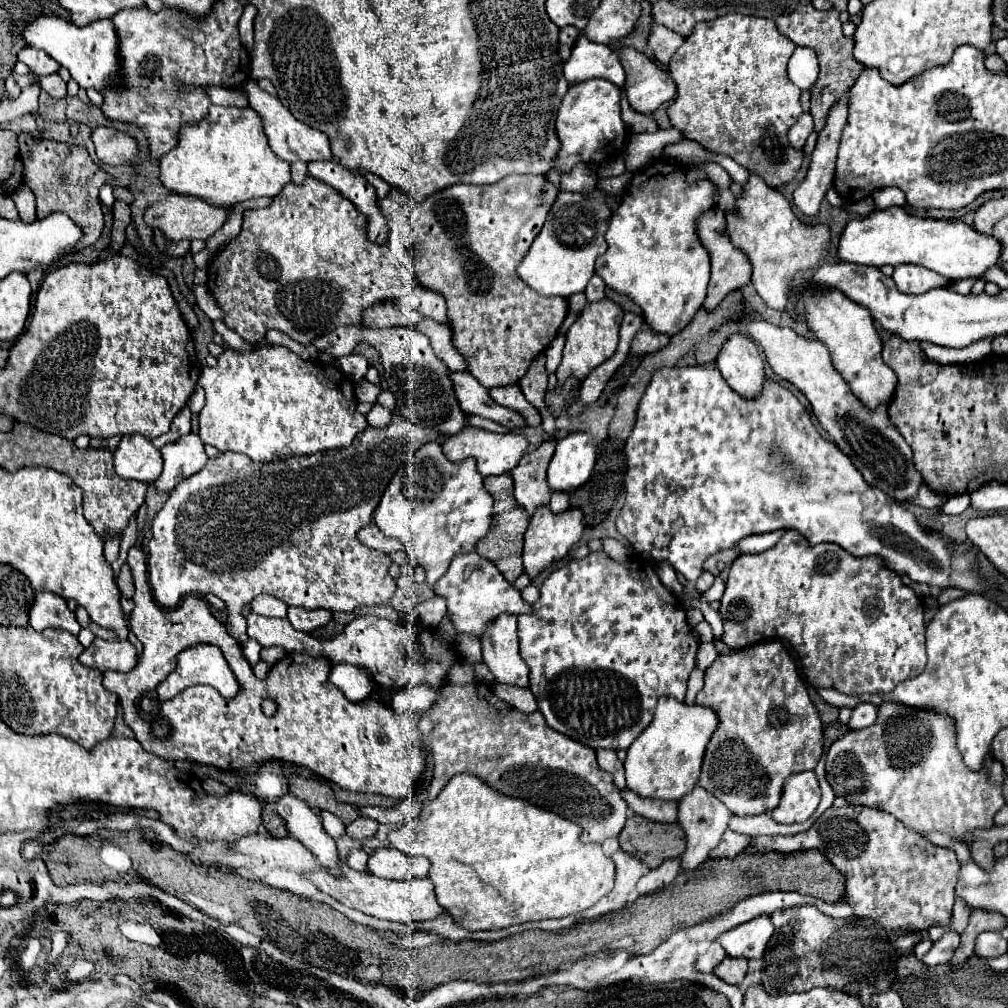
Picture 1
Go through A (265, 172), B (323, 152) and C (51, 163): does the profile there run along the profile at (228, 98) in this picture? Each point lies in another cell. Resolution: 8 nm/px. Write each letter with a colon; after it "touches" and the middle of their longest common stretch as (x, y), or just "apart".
A: touches (229, 106)
B: touches (246, 96)
C: apart

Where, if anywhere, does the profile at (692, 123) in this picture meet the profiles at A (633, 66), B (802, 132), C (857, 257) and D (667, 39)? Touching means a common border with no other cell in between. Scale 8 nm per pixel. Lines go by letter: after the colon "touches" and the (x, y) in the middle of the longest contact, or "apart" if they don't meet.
A: touches (676, 88)
B: touches (788, 137)
C: apart
D: touches (677, 50)

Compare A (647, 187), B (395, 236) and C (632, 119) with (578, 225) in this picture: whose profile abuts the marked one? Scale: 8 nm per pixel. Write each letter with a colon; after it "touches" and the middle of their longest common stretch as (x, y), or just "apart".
A: touches (605, 241)
B: touches (527, 252)
C: apart

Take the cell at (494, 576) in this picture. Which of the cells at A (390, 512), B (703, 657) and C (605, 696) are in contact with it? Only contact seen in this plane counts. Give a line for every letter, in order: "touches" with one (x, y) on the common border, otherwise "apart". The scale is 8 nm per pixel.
A: touches (440, 577)
B: apart
C: touches (527, 613)

